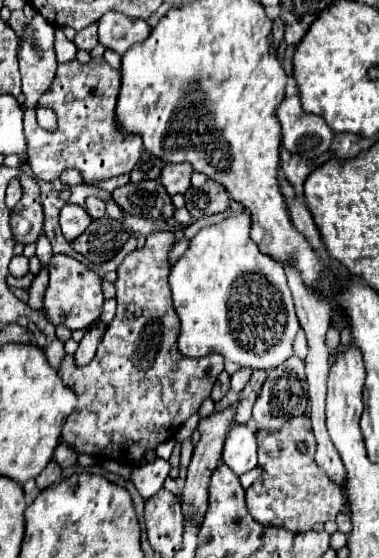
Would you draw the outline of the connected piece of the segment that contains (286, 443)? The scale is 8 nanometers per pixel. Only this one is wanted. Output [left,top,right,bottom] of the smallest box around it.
[247,416,343,534]

